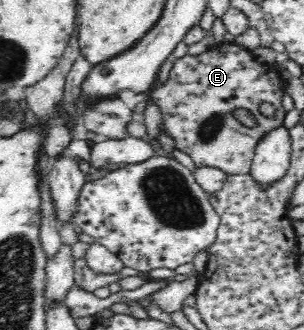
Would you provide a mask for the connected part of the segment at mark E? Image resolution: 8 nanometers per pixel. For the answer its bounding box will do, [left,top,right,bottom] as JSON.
[149,43,287,176]

